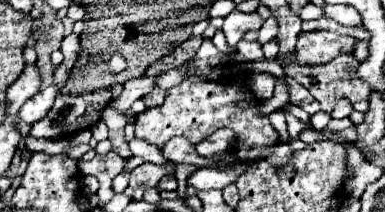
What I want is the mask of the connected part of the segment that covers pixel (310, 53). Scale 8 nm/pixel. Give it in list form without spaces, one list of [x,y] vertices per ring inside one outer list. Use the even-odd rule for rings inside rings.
[[[313,31],[301,33],[297,41],[297,57],[301,63],[327,63],[331,57],[339,53],[351,53],[355,47],[355,39],[347,35],[327,33],[327,31]]]

